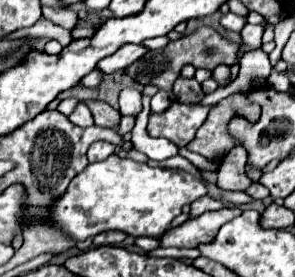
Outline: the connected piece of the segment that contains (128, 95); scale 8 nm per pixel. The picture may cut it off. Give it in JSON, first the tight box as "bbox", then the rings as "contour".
{"bbox":[118,87,142,115],"contour":[[[124,87],[124,91],[120,91],[118,95],[118,101],[122,115],[138,115],[142,111],[142,97],[134,87]]]}

